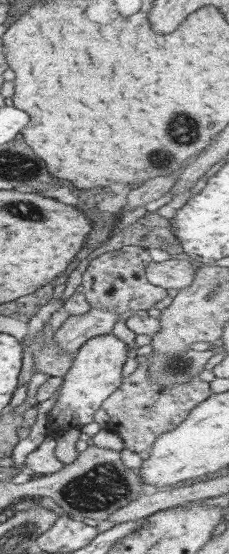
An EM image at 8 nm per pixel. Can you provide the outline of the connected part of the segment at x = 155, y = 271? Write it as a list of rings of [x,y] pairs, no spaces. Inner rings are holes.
[[[168,259],[161,262],[151,261],[145,267],[145,278],[162,289],[182,289],[193,280],[196,269],[189,260]]]

